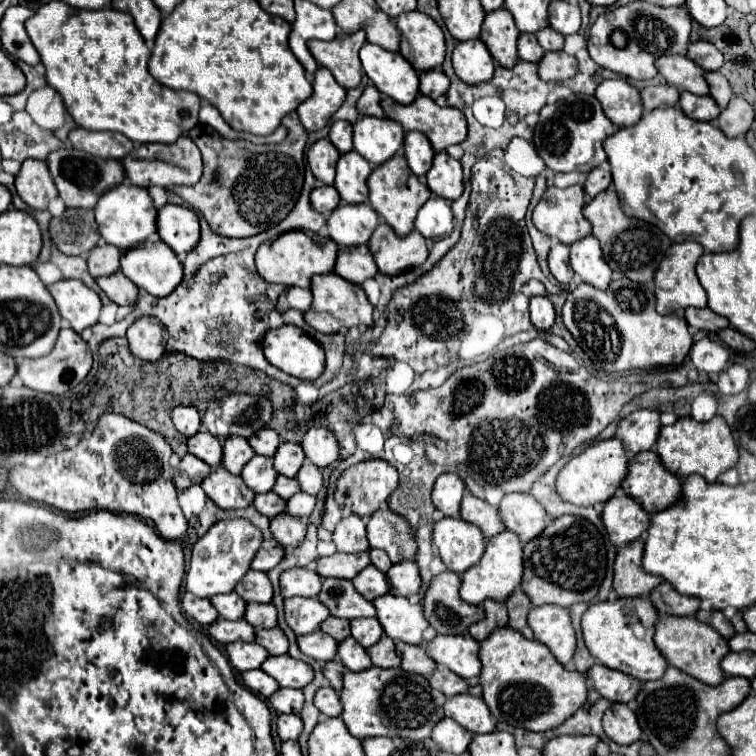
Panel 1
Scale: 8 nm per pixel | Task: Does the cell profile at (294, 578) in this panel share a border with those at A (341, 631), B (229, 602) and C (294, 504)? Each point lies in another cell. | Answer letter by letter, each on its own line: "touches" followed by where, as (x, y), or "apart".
A: apart
B: apart
C: apart

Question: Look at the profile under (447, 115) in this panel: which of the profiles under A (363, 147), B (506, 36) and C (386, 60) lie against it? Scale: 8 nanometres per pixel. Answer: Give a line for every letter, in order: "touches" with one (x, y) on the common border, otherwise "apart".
A: touches (395, 121)
B: apart
C: touches (397, 101)

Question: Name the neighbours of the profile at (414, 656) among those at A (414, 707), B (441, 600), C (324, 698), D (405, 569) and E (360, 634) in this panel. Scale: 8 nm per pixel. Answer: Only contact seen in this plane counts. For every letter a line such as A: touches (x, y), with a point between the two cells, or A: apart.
A: touches (411, 673)
B: apart
C: apart
D: apart
E: apart

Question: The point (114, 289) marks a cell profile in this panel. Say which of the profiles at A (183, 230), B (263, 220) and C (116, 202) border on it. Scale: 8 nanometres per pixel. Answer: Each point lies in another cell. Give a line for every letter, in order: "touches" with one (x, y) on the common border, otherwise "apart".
A: apart
B: apart
C: apart

